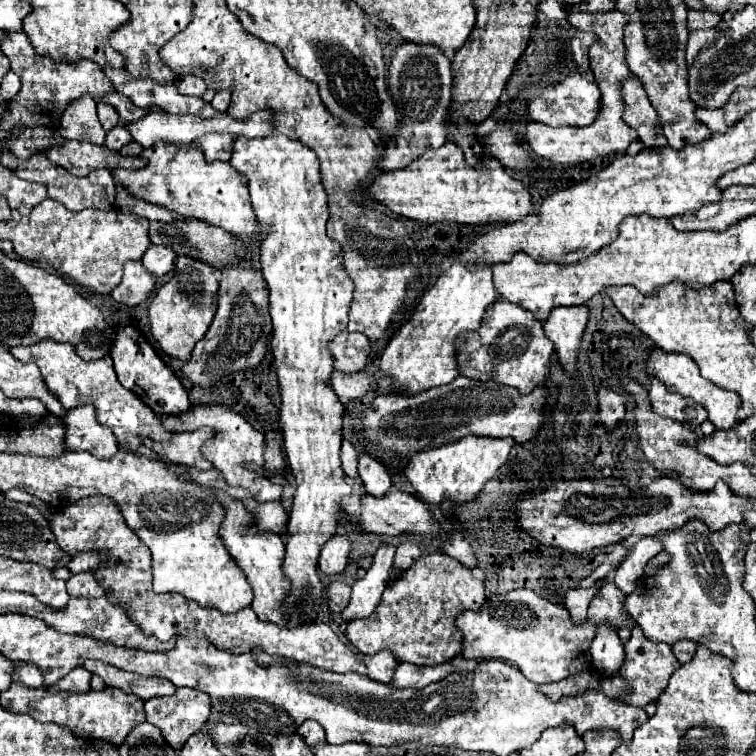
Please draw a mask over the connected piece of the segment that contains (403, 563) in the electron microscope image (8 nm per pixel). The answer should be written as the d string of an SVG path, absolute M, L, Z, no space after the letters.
M400 544L398 550L396 550L396 556L394 556L394 568L396 570L408 570L416 560L420 558L420 548L414 546L414 544Z

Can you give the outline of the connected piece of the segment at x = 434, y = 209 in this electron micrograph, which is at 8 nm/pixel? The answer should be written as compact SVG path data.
M446 142L444 146L440 146L440 150L428 150L422 158L418 158L418 162L412 162L408 168L376 176L374 182L368 186L368 196L374 202L388 206L398 216L418 220L418 222L428 222L428 224L430 222L456 222L456 224L514 222L514 220L524 218L526 214L536 212L536 206L528 190L522 186L522 182L512 180L498 160L482 158L478 166L472 168L464 162L462 150L452 142Z

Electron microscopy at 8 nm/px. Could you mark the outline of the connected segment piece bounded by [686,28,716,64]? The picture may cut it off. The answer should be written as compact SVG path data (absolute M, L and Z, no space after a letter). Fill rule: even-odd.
M716 28L690 32L690 40L688 40L688 48L686 48L686 60L688 60L688 64L692 64L694 58L696 58L696 54L714 40L714 34L716 34Z

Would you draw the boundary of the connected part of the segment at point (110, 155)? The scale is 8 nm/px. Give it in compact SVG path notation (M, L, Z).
M70 140L64 146L56 146L56 150L48 150L46 158L52 160L54 164L66 168L72 176L78 176L78 178L88 176L96 168L138 170L148 164L148 160L144 160L144 158L128 156L126 166L124 166L124 158L118 152L108 150L104 146L90 144L90 142L76 142L76 140Z

